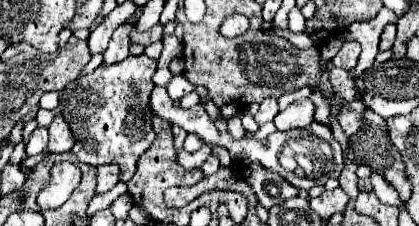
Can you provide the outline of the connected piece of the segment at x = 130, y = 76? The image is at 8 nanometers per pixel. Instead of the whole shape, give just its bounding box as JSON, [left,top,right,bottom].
[58,54,158,182]

